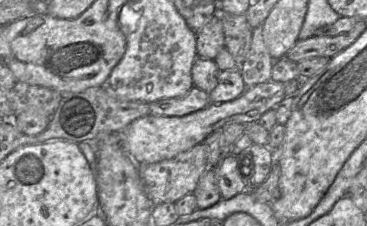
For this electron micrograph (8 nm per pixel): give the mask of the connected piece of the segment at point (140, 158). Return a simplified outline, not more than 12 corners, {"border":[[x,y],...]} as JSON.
{"border":[[270,79],[184,116],[145,115],[117,134],[136,164],[172,159],[226,124],[259,120],[301,80]]}

